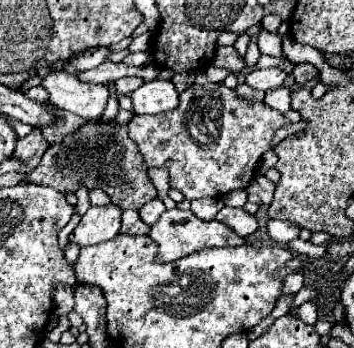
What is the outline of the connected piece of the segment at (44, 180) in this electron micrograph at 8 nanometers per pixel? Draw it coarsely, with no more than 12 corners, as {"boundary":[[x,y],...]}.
{"boundary":[[88,122],[50,146],[34,184],[102,188],[140,208],[156,186],[126,126]]}

